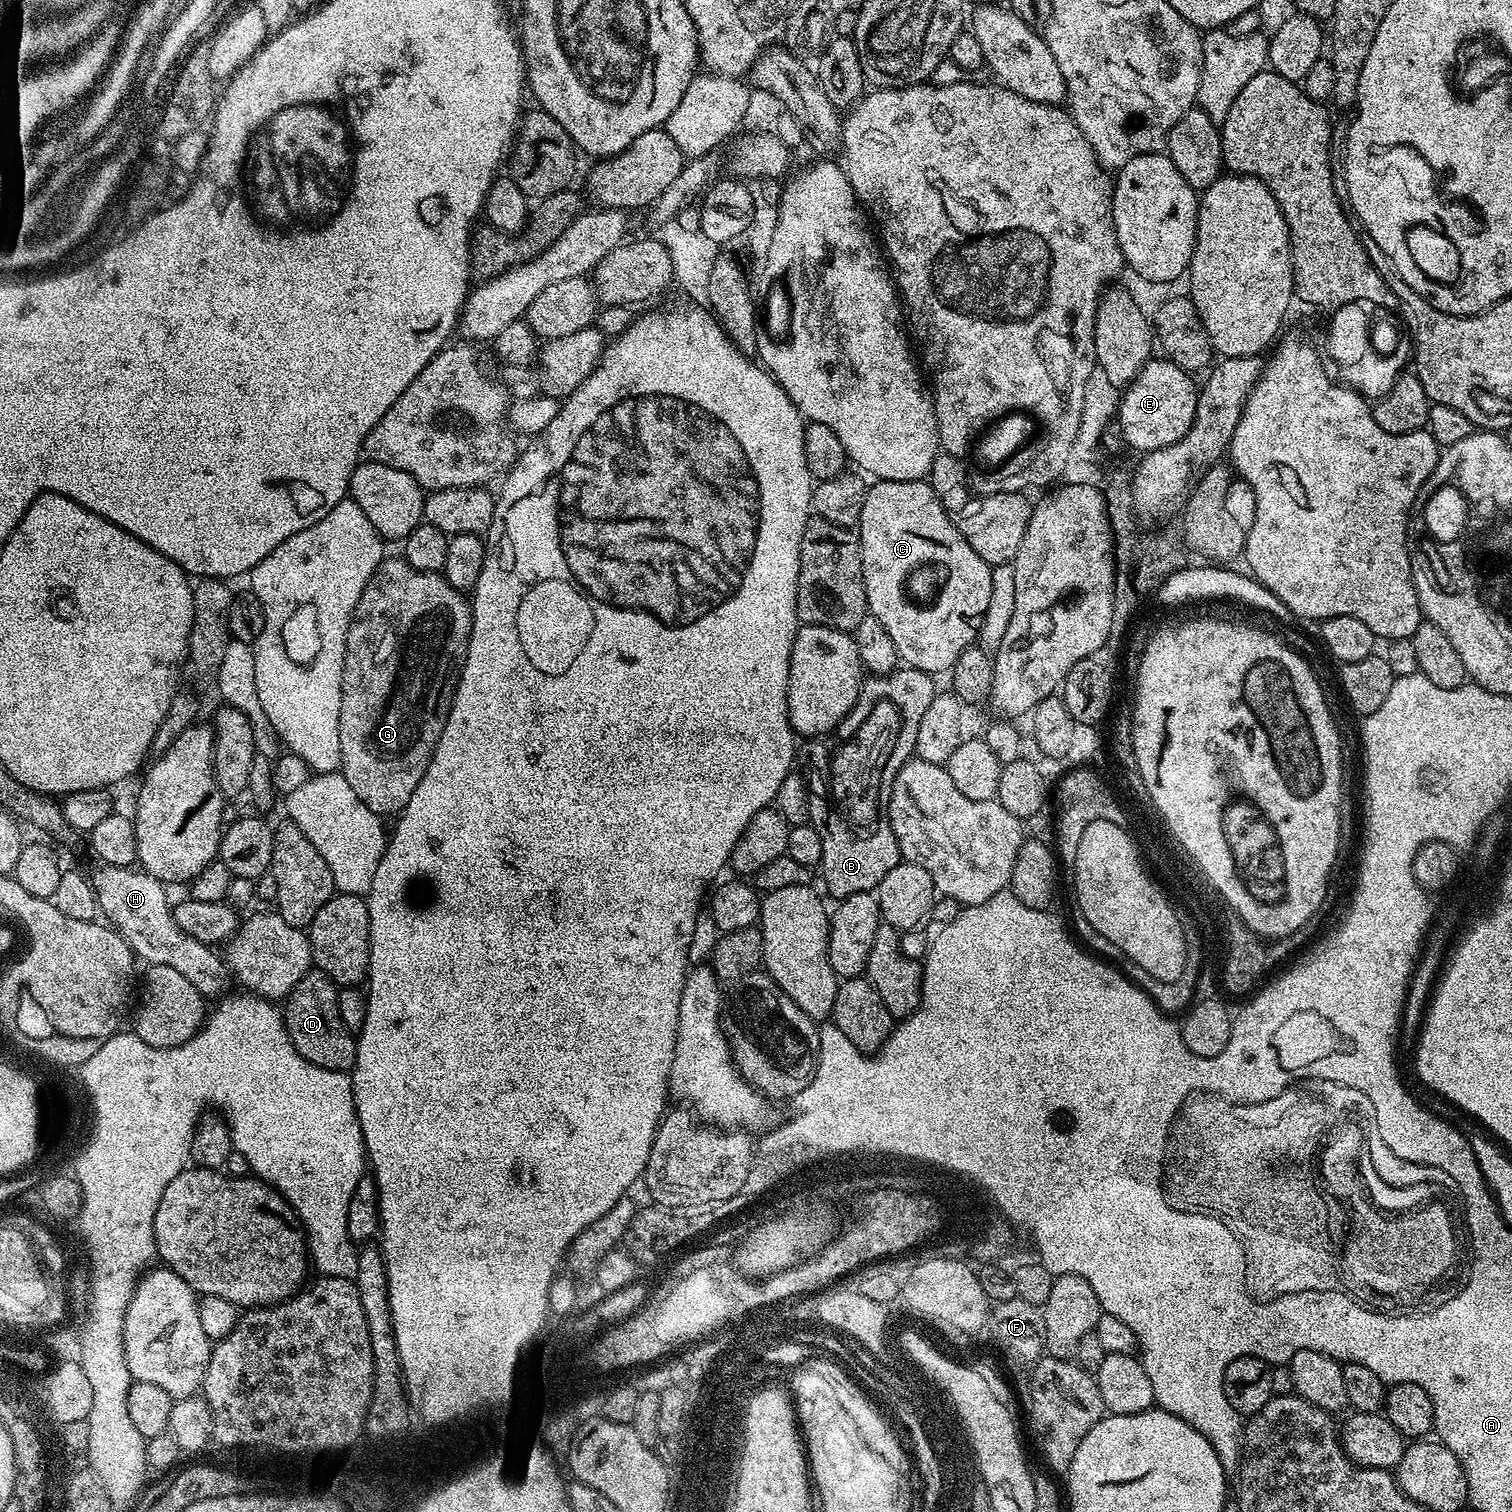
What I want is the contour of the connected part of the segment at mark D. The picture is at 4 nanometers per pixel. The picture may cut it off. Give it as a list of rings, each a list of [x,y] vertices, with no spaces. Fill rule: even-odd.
[[[309,970],[283,1001],[282,1011],[290,1042],[302,1058],[326,1070],[351,1073],[356,1066],[356,1036],[342,1022],[342,1014],[338,1014],[338,988],[326,973]]]

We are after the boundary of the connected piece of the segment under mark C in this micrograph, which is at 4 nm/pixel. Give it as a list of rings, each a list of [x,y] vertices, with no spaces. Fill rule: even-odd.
[[[927,479],[923,480],[876,480],[869,487],[866,494],[866,502],[862,502],[862,518],[858,525],[858,535],[860,544],[866,544],[866,530],[880,530],[880,570],[874,570],[874,580],[870,580],[870,562],[862,562],[862,578],[866,586],[866,598],[868,599],[869,613],[878,618],[878,622],[882,622],[882,626],[886,626],[886,634],[890,634],[894,646],[898,650],[901,661],[907,667],[917,668],[929,674],[937,674],[936,672],[947,673],[954,666],[954,662],[958,662],[958,654],[962,654],[962,650],[969,648],[978,636],[978,621],[983,617],[986,606],[990,606],[990,582],[992,581],[991,564],[987,564],[982,558],[975,553],[975,550],[966,542],[966,538],[958,530],[958,526],[946,509],[943,508],[942,502],[935,494],[931,483]]]

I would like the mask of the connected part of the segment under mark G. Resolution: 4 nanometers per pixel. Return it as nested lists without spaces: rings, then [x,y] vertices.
[[[385,558],[378,570],[370,578],[362,598],[358,598],[358,606],[352,612],[352,621],[346,634],[346,654],[342,670],[342,706],[338,714],[338,746],[340,747],[340,767],[346,782],[381,818],[399,814],[410,802],[410,794],[414,794],[418,782],[422,782],[422,774],[426,774],[426,766],[430,766],[430,758],[438,746],[438,738],[442,738],[442,730],[446,726],[446,718],[452,709],[452,699],[456,693],[456,683],[460,680],[460,671],[468,657],[470,646],[470,630],[472,629],[472,606],[469,597],[459,592],[446,578],[438,572],[423,572],[414,570],[403,558]]]

